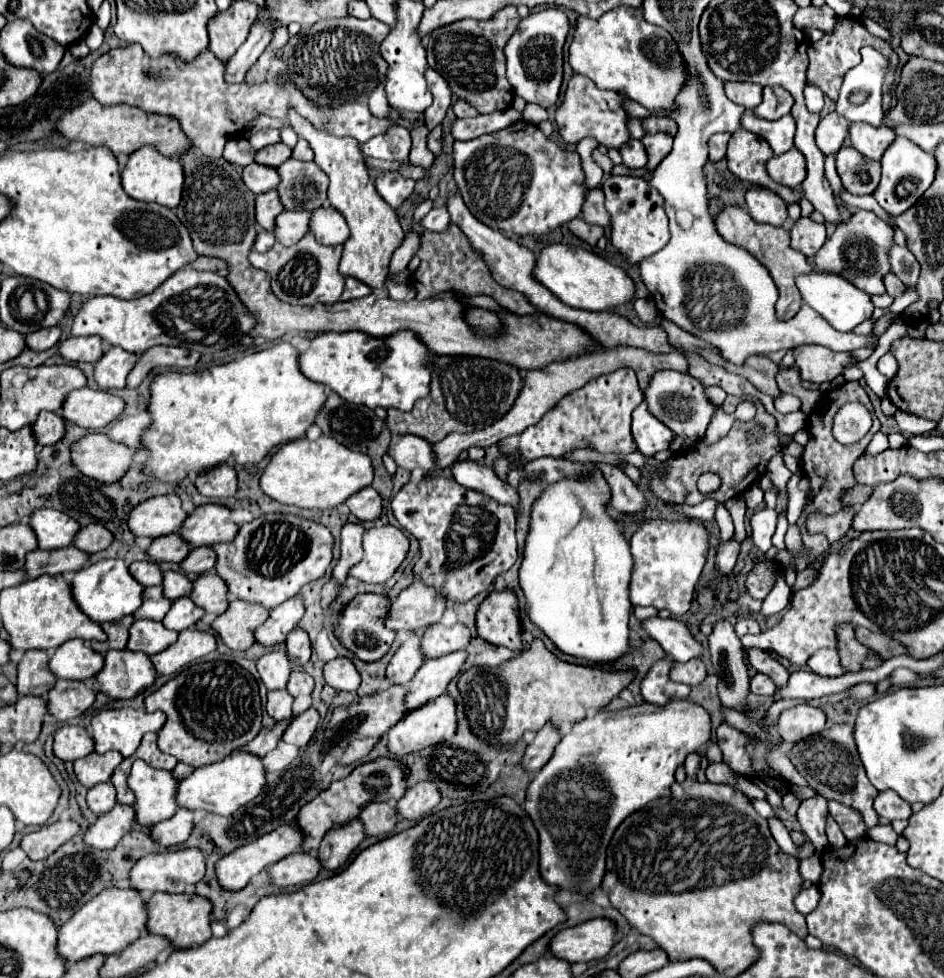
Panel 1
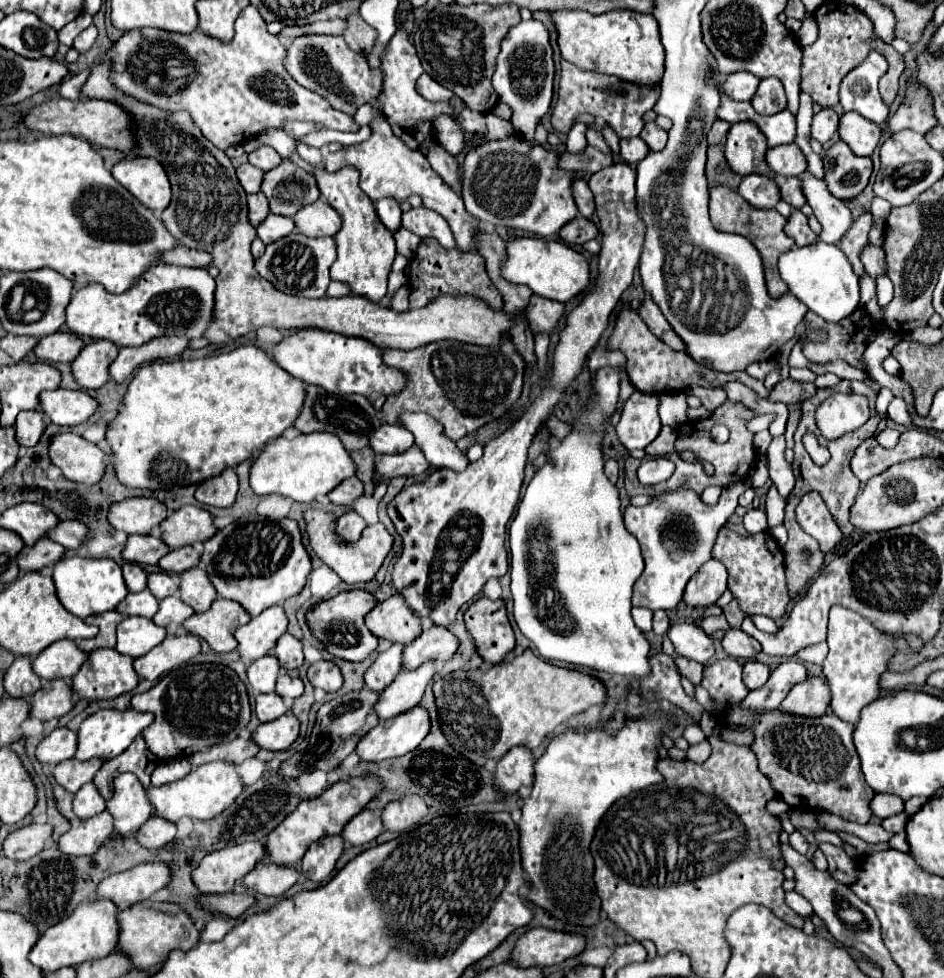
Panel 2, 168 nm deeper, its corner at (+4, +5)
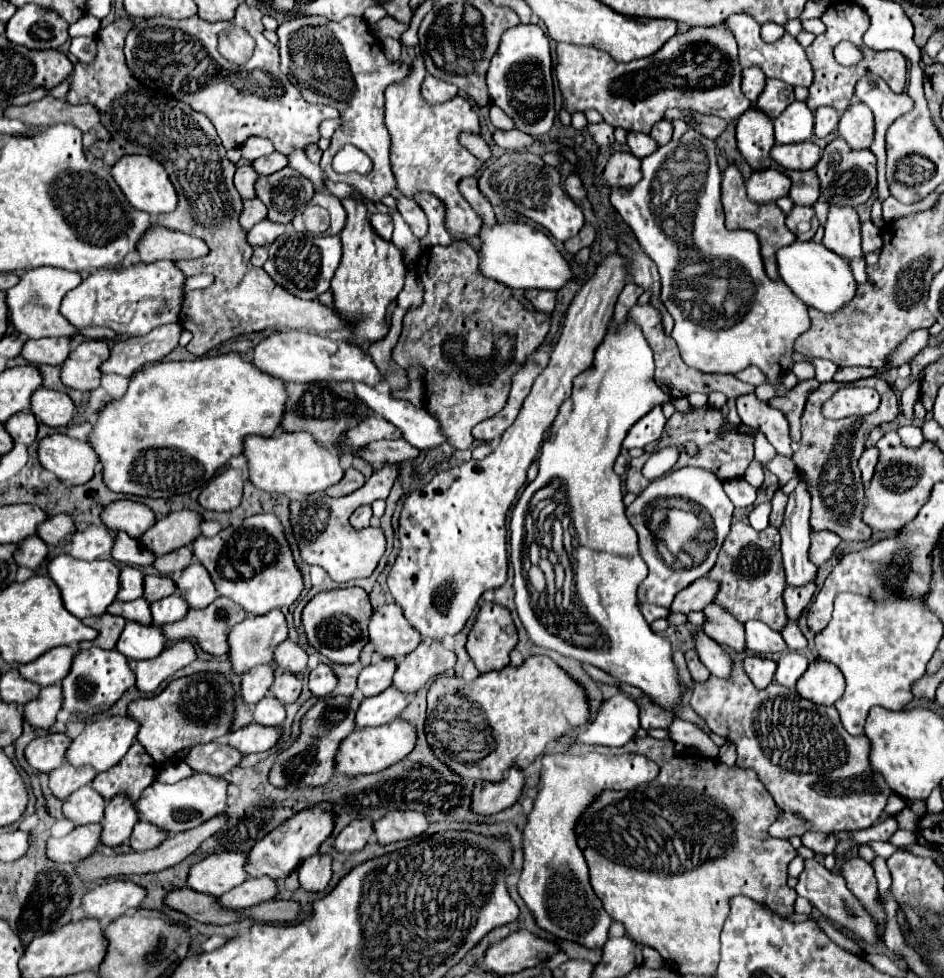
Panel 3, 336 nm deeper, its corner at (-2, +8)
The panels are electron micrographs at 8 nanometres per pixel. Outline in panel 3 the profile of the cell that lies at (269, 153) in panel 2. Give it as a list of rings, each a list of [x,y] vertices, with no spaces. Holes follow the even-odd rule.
[[[272,152],[270,156],[262,156],[262,158],[258,158],[258,160],[252,162],[252,168],[260,176],[270,176],[270,174],[282,170],[284,166],[288,166],[288,158],[284,158],[280,152]]]

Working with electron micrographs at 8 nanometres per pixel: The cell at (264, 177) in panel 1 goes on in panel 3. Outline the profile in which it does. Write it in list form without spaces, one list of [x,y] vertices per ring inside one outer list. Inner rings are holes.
[[[242,164],[236,168],[234,174],[234,186],[238,190],[238,194],[242,196],[242,200],[250,200],[254,198],[254,180],[258,178],[258,174],[252,170],[250,164]]]

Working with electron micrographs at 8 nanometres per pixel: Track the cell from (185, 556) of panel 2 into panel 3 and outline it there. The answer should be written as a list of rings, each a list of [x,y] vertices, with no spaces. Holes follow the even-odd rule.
[[[182,546],[182,548],[178,548],[178,550],[170,552],[170,554],[158,556],[152,566],[154,566],[160,574],[168,576],[168,574],[174,574],[174,572],[182,572],[186,566],[190,566],[192,558],[194,558],[194,556],[192,556],[192,552],[190,552],[190,546]]]

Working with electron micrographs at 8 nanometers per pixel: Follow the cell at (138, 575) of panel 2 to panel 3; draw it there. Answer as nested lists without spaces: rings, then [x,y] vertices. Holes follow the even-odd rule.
[[[126,566],[122,568],[120,572],[120,590],[118,590],[118,596],[116,600],[118,602],[128,602],[128,600],[136,600],[142,596],[142,572],[138,568],[132,568],[132,566]]]

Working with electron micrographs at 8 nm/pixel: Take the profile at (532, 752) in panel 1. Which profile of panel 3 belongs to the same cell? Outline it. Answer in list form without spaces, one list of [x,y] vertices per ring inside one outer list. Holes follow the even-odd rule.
[[[510,768],[506,772],[506,778],[498,784],[486,784],[476,782],[474,790],[470,794],[470,810],[476,816],[492,816],[496,812],[502,812],[518,802],[522,796],[526,778],[524,772],[518,768]]]

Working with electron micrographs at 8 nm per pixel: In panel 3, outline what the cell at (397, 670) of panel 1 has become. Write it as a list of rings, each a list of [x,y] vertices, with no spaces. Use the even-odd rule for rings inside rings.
[[[380,660],[376,664],[366,666],[358,676],[358,690],[368,698],[384,692],[388,686],[392,686],[392,676],[396,672],[394,660]]]

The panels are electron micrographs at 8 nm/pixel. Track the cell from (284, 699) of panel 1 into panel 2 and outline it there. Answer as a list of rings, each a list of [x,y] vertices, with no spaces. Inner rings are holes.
[[[260,693],[256,697],[256,715],[262,723],[274,721],[280,715],[284,715],[288,707],[284,705],[284,699],[278,693]]]

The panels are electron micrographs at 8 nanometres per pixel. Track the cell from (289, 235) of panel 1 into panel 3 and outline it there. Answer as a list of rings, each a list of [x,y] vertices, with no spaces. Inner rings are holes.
[[[268,220],[258,222],[254,228],[248,230],[246,242],[256,248],[256,246],[270,246],[280,234],[284,234],[286,226],[284,224],[270,224]]]

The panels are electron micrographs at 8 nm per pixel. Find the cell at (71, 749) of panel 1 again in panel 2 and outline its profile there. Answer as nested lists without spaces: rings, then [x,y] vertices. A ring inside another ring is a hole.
[[[58,727],[50,735],[42,739],[42,743],[36,747],[36,757],[40,763],[56,765],[60,761],[66,761],[74,757],[78,747],[78,735],[68,727]]]

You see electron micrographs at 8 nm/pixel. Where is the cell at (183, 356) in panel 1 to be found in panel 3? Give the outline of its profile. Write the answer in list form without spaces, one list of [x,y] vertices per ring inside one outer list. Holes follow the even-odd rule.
[[[166,324],[162,328],[154,328],[154,332],[146,336],[130,336],[118,340],[112,350],[110,358],[102,362],[102,374],[120,374],[124,378],[134,376],[144,364],[152,364],[168,356],[180,338],[180,324]]]

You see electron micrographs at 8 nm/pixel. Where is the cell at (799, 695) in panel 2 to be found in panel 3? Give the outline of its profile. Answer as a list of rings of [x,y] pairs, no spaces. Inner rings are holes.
[[[814,660],[798,680],[796,690],[816,704],[832,706],[844,694],[844,676],[832,662]]]

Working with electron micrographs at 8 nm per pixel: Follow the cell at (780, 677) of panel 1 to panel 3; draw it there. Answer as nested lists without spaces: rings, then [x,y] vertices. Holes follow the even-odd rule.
[[[708,604],[702,612],[706,618],[702,632],[708,638],[718,642],[720,646],[744,652],[744,624],[738,624],[724,608],[718,608],[716,604]]]

